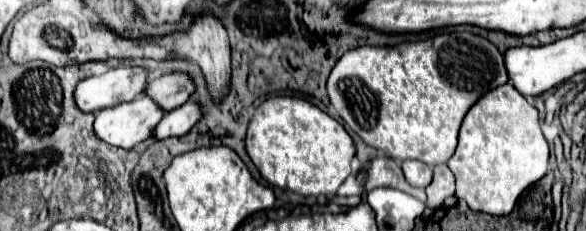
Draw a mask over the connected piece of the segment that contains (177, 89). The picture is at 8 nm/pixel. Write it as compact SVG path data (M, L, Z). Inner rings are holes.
M167 73L149 81L145 93L151 95L159 107L171 111L189 101L195 93L195 83L189 73Z

